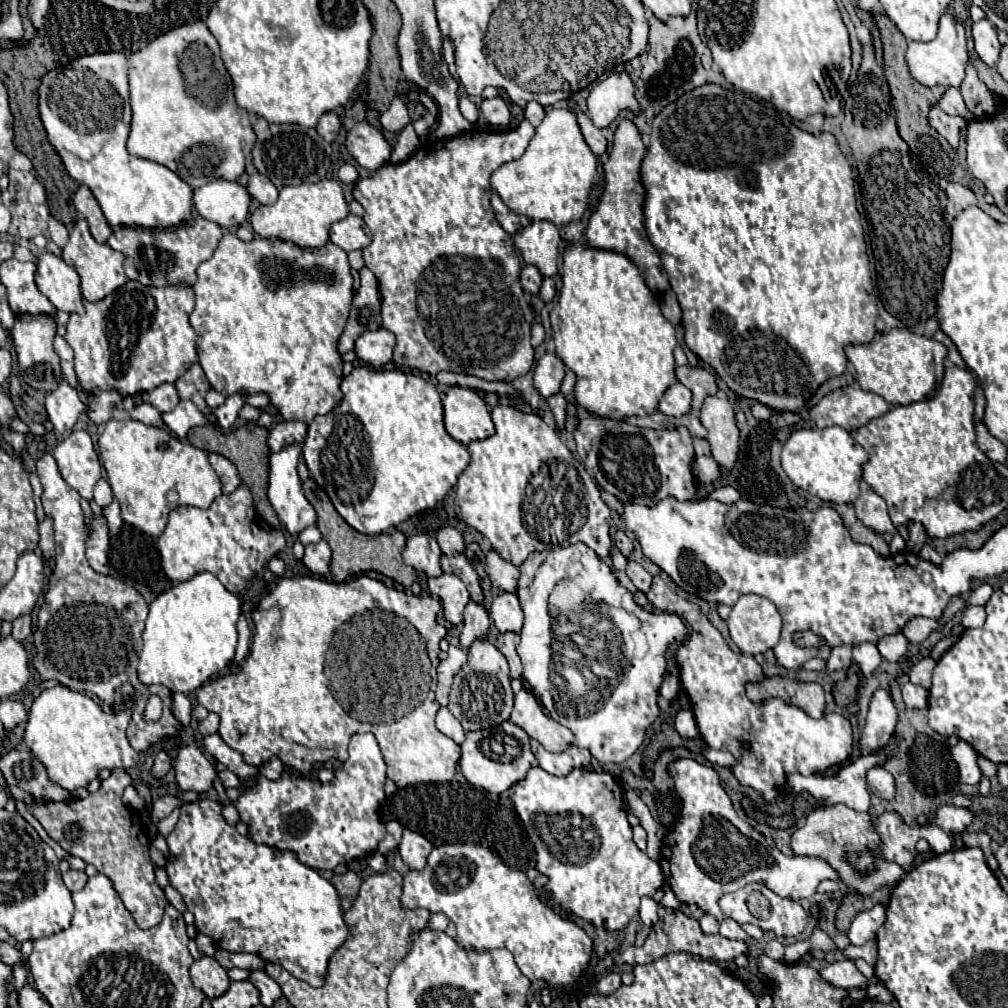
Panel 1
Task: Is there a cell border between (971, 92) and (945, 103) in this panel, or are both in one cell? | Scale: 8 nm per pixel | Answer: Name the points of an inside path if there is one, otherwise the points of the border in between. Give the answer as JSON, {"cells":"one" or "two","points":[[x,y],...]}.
{"cells":"two","points":[[959,87],[962,98],[964,99],[964,102],[966,103],[968,110],[971,112],[972,120]]}

